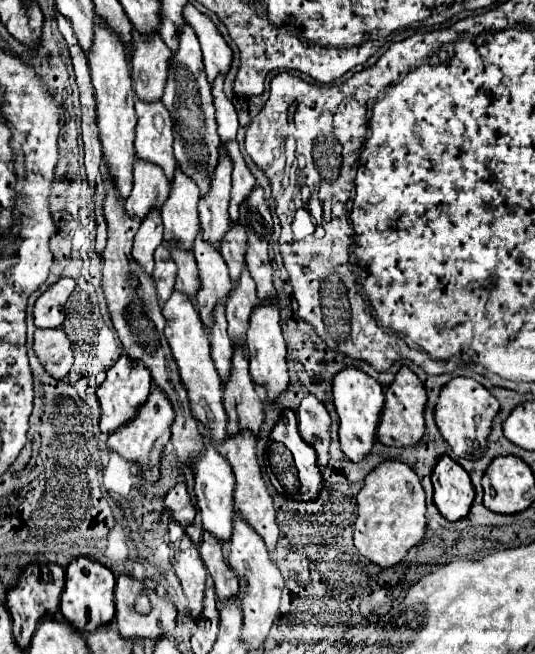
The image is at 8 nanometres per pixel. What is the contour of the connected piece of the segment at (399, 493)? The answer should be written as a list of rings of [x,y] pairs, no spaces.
[[[385,460],[369,472],[357,494],[355,548],[371,562],[389,568],[399,564],[407,550],[425,534],[425,490],[419,476],[403,462]]]

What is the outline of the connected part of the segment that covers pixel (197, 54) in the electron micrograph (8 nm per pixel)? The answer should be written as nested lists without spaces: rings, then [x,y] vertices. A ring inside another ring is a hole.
[[[185,24],[179,34],[179,48],[173,52],[169,60],[169,80],[165,84],[163,104],[171,112],[173,126],[175,126],[175,158],[185,174],[189,174],[201,188],[201,194],[209,188],[209,172],[217,164],[217,126],[215,126],[215,108],[213,108],[213,96],[209,92],[209,82],[203,68],[203,56],[199,48],[197,34],[193,32],[191,24]]]

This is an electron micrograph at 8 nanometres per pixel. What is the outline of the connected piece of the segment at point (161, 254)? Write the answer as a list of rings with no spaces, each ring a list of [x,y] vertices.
[[[159,246],[155,252],[155,270],[153,270],[153,278],[155,278],[155,286],[157,286],[157,294],[159,294],[159,302],[165,304],[173,292],[173,284],[175,284],[175,274],[177,274],[177,266],[169,256],[169,250],[165,246]]]

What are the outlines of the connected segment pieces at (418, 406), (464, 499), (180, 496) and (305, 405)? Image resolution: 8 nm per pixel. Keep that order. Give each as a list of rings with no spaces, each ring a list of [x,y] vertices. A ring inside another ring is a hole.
[[[401,366],[395,374],[393,382],[385,386],[385,406],[381,412],[381,420],[377,426],[377,440],[387,446],[413,446],[421,440],[425,432],[425,420],[423,420],[423,408],[425,408],[427,396],[421,380],[407,368]]]
[[[441,456],[431,474],[435,488],[435,506],[447,520],[463,518],[475,498],[469,474],[451,456]]]
[[[179,482],[177,486],[173,486],[169,490],[169,494],[165,496],[165,508],[171,512],[171,518],[177,520],[181,526],[187,526],[193,522],[197,510],[195,510],[193,502],[189,500],[185,482]]]
[[[307,394],[301,400],[301,406],[297,408],[297,418],[303,440],[315,448],[317,462],[325,466],[329,460],[329,440],[331,440],[329,438],[331,418],[325,406],[313,394]]]

